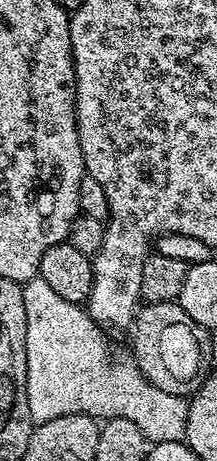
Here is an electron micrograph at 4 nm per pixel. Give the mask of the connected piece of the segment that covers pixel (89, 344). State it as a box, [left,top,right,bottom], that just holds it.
[22,279,187,442]

